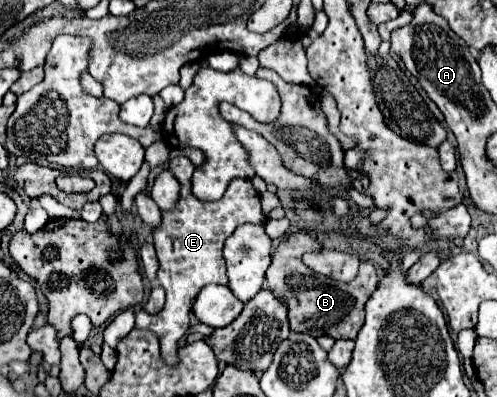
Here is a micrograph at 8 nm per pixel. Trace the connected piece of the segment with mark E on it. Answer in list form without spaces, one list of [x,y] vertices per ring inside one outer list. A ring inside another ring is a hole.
[[[177,156],[171,158],[169,170],[175,180],[181,184],[181,198],[173,212],[163,214],[163,224],[153,232],[153,244],[159,258],[159,272],[157,282],[167,292],[167,302],[159,314],[150,315],[144,310],[135,313],[137,324],[135,328],[151,330],[163,350],[165,364],[179,362],[179,340],[189,330],[189,312],[199,294],[199,290],[207,284],[227,284],[225,264],[223,264],[223,242],[235,232],[241,224],[265,224],[265,214],[261,210],[259,194],[255,192],[253,184],[245,178],[233,178],[225,190],[225,194],[217,202],[203,202],[193,196],[191,179],[195,165],[185,158]]]

